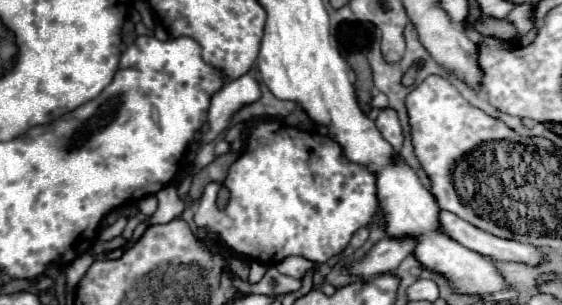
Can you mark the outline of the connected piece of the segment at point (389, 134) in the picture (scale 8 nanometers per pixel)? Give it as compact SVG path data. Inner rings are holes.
M394 108L380 110L380 114L376 118L376 126L378 126L382 138L392 146L394 158L398 158L400 150L402 150L402 144L404 144L404 134L402 134L398 112Z

